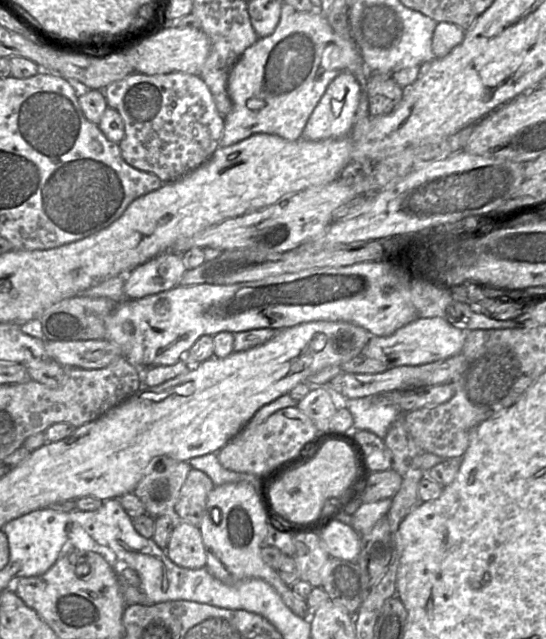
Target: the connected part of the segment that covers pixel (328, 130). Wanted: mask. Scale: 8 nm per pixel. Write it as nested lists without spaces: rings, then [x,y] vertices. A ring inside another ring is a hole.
[[[348,71],[338,74],[328,85],[303,130],[302,138],[310,141],[347,136],[361,97],[361,86]]]

